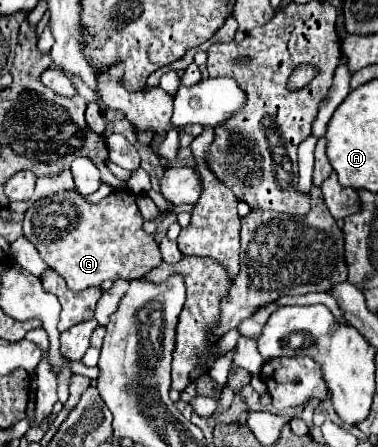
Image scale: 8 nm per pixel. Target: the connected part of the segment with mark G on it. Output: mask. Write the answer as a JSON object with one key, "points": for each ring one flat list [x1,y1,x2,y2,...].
{"points":[[76,190,58,192,36,200,24,214,24,236,36,246,40,258,56,270,72,290,100,286,106,280,142,278,162,262,160,246,154,234,144,232,144,218,130,190,112,192,104,200,92,204]]}

